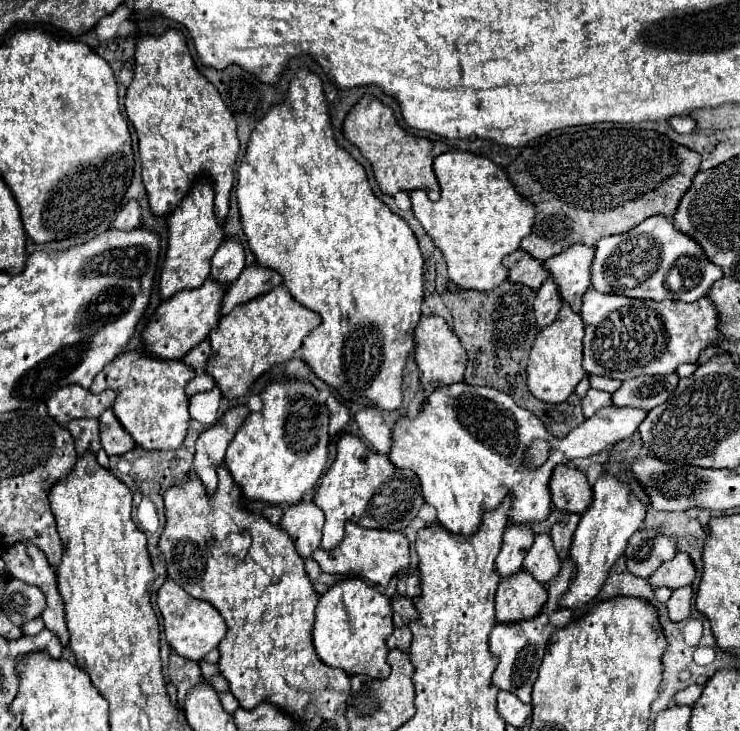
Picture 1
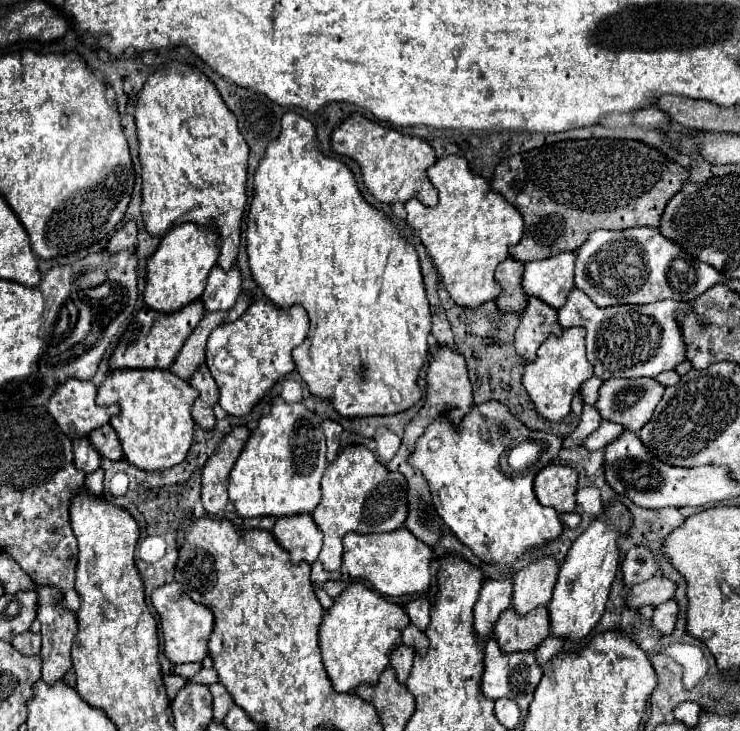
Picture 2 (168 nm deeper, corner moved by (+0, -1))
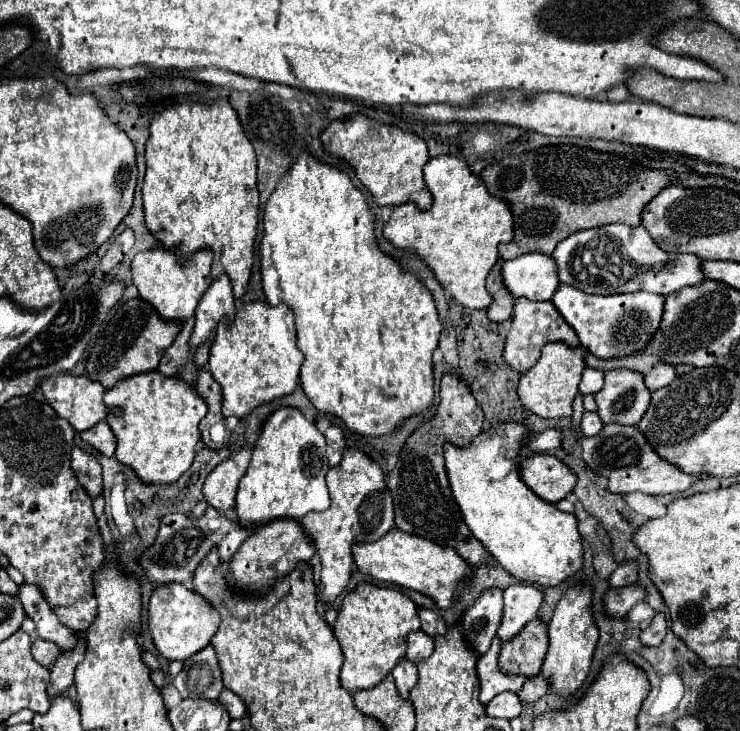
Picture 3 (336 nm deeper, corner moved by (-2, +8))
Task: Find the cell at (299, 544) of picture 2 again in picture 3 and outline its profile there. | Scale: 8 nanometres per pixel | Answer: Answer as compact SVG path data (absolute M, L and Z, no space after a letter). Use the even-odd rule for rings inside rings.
M278 518L274 522L262 524L232 556L230 560L230 586L238 586L238 590L254 592L254 590L268 590L272 582L280 576L286 576L294 570L298 562L308 562L316 554L314 546L306 542L306 534L302 534L302 526L298 520L292 518Z

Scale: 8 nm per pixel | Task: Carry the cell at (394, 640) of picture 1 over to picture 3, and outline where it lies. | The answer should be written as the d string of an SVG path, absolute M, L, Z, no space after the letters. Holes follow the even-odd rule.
M402 658L402 662L398 662L398 666L394 666L392 676L396 680L398 692L402 698L408 698L408 692L412 690L412 686L418 682L418 672L416 672L416 664L412 664L408 658Z

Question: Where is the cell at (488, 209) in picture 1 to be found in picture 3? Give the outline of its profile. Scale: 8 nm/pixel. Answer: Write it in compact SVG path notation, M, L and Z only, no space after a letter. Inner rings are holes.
M454 154L430 158L424 166L424 182L434 196L434 206L418 210L412 202L398 204L384 224L384 236L396 248L414 250L456 302L466 308L488 308L490 294L486 294L484 280L500 256L498 244L510 242L514 236L510 206L502 198L494 198L466 160Z

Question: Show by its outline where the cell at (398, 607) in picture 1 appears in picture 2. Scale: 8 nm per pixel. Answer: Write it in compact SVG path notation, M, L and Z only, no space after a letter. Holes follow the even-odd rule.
M408 625L408 627L402 631L402 641L404 641L408 647L412 647L416 653L420 653L420 655L426 655L428 645L430 645L428 639L426 639L426 635L420 633L420 629L414 627L414 625Z

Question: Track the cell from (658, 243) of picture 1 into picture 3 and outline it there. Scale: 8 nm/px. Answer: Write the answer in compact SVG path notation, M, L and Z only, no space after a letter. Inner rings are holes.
M606 224L570 234L556 246L552 258L558 264L558 278L562 284L600 296L640 290L666 296L684 286L698 286L706 280L700 270L702 260L698 256L678 252L670 254L658 248L644 226L632 228L626 224Z

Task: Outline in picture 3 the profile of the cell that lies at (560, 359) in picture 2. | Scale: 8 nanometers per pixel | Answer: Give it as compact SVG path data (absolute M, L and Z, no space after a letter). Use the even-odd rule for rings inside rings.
M550 342L542 348L540 360L526 374L520 376L518 394L522 404L542 418L566 418L572 416L572 400L578 394L578 384L582 378L582 370L586 368L584 356L588 348L576 346L570 348L564 342Z

